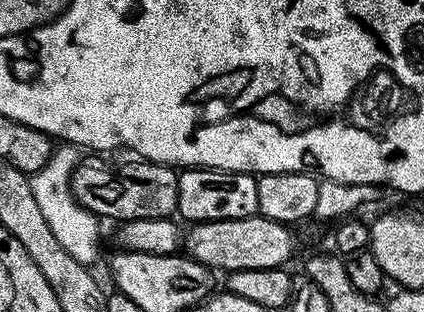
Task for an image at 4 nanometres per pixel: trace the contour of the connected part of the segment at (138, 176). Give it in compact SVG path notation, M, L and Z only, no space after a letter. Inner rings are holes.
M89 154L78 163L73 171L73 197L106 221L138 220L139 218L172 217L177 212L179 202L179 172L168 164L155 164L140 158L134 164L125 164L116 172L101 154ZM106 216L106 217L105 217Z

